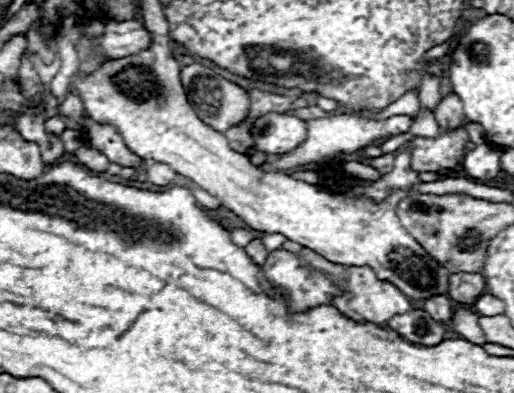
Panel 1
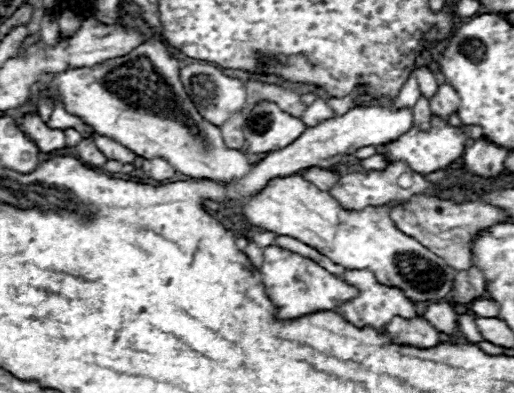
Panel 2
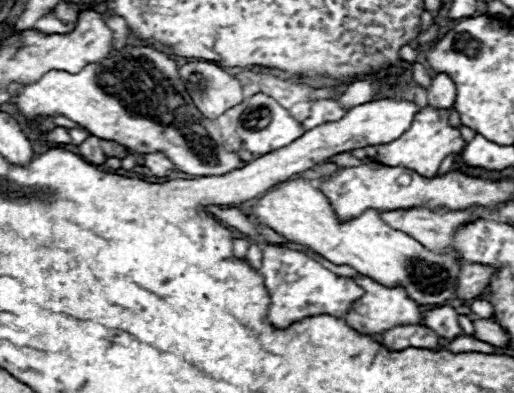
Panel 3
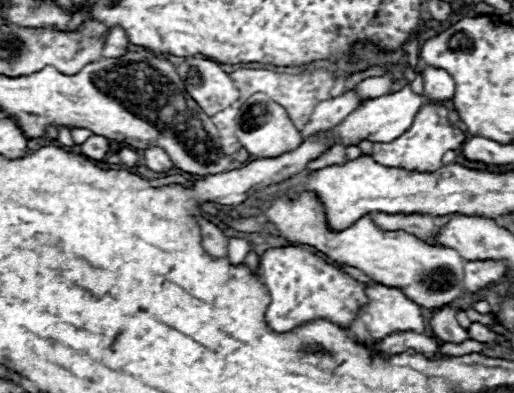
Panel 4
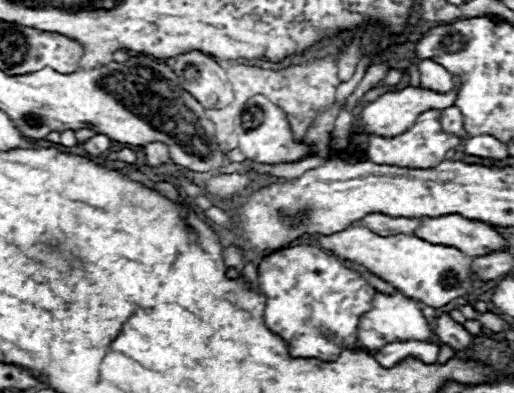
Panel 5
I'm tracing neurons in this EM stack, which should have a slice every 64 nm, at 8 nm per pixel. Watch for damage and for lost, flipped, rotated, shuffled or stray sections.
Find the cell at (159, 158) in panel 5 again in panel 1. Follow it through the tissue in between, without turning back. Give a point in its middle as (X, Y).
(160, 175)

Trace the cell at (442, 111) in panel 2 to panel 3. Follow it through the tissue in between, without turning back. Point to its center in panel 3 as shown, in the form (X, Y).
(442, 94)

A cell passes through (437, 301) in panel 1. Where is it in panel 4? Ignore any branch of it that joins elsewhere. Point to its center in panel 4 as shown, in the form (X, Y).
(444, 324)

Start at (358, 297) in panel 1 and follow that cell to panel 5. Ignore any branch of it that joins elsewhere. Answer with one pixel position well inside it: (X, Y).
(394, 318)

